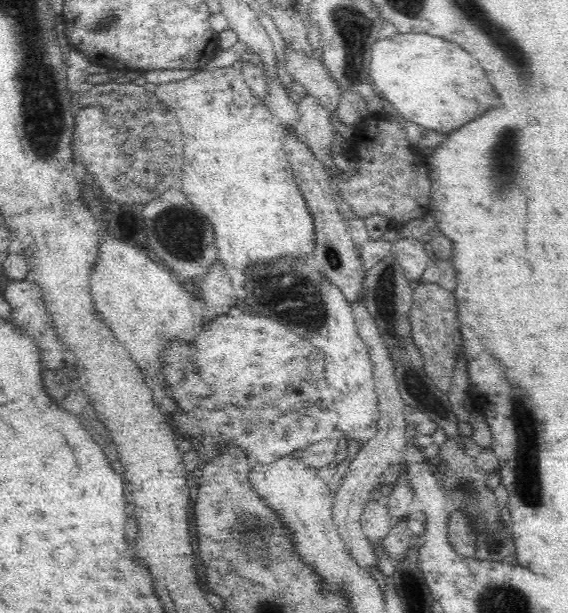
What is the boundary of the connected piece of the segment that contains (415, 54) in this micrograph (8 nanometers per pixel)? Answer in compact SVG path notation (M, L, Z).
M397 33L391 37L377 39L371 47L369 75L379 96L389 100L405 120L444 135L467 124L467 120L481 116L487 108L499 104L499 96L495 96L495 90L487 82L487 76L475 58L471 58L457 44L427 36L425 33Z

